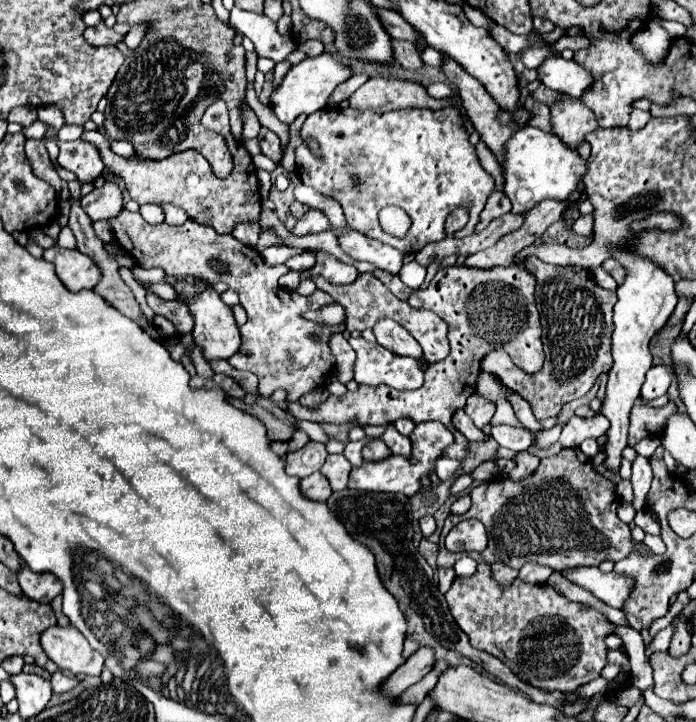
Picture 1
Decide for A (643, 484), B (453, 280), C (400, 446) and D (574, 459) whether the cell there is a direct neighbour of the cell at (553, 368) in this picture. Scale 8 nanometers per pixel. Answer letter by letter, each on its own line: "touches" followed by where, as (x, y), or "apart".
A: apart
B: touches (540, 336)
C: apart
D: apart

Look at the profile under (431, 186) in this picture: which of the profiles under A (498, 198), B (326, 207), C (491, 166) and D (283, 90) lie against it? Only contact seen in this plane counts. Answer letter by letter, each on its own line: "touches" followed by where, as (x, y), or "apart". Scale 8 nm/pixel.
A: touches (482, 210)
B: touches (347, 221)
C: touches (483, 167)
D: touches (317, 110)

